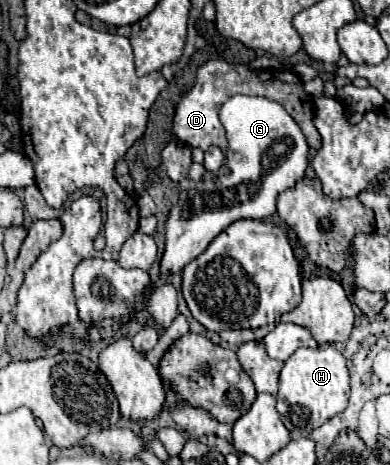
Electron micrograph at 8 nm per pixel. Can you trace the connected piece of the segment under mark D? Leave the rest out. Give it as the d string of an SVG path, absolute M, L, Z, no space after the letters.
M207 61L199 67L195 85L191 87L189 93L185 93L185 97L179 101L179 105L175 109L173 133L177 135L177 139L189 147L199 147L203 151L207 151L211 145L217 145L219 149L223 149L223 153L227 153L227 137L225 137L225 129L219 121L219 107L229 97L233 97L237 93L257 95L257 97L267 97L271 101L279 101L283 105L283 109L301 127L303 135L307 137L307 145L315 151L319 149L321 137L319 137L317 129L313 127L313 101L303 91L303 83L295 73L291 73L287 69L281 69L279 73L277 71L253 71L247 65L231 65L225 61Z

